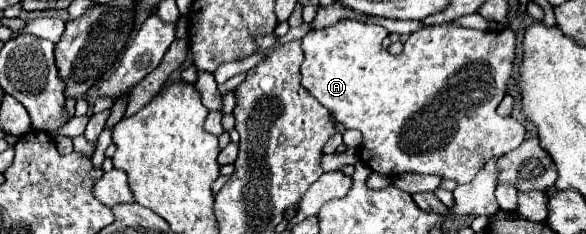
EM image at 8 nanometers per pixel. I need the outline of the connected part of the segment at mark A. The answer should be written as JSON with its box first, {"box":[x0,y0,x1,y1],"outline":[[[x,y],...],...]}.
{"box":[302,19,524,185],"outline":[[[340,19],[324,29],[310,29],[302,39],[302,85],[336,115],[336,121],[364,135],[360,159],[368,163],[372,171],[388,177],[400,173],[428,173],[462,185],[470,183],[488,159],[504,155],[524,141],[524,125],[511,116],[500,117],[496,113],[512,75],[516,49],[514,31],[496,33],[452,27],[448,23],[432,25],[412,33],[398,57],[382,47],[387,35],[382,25]]]}

